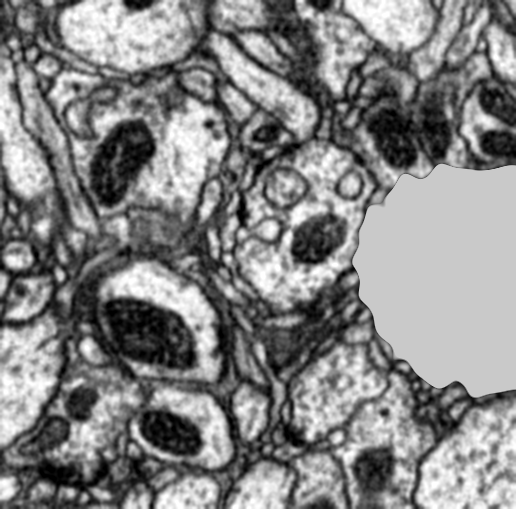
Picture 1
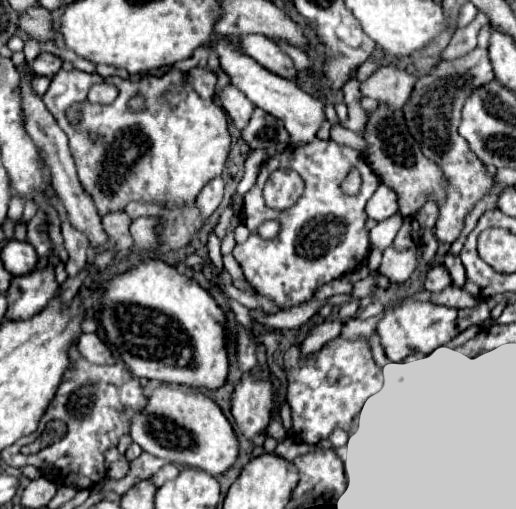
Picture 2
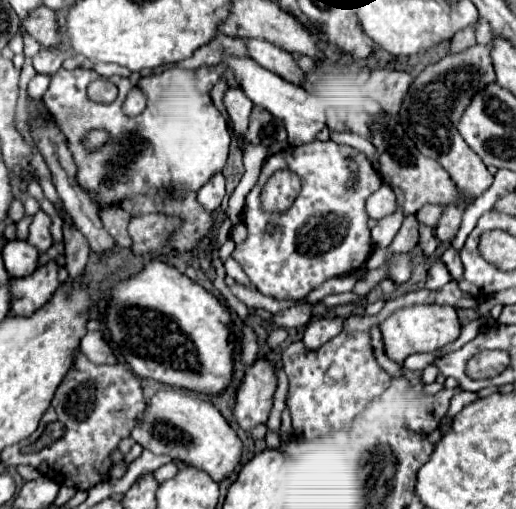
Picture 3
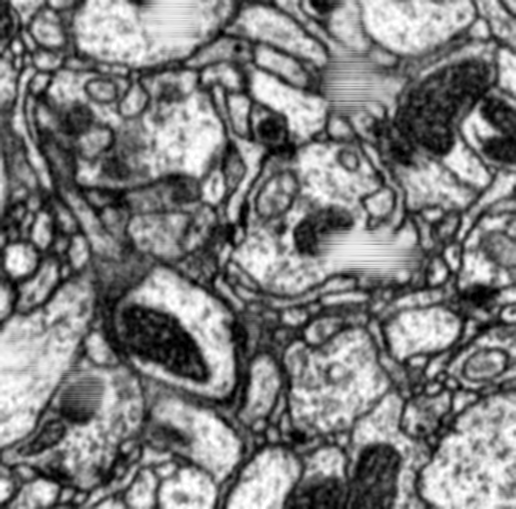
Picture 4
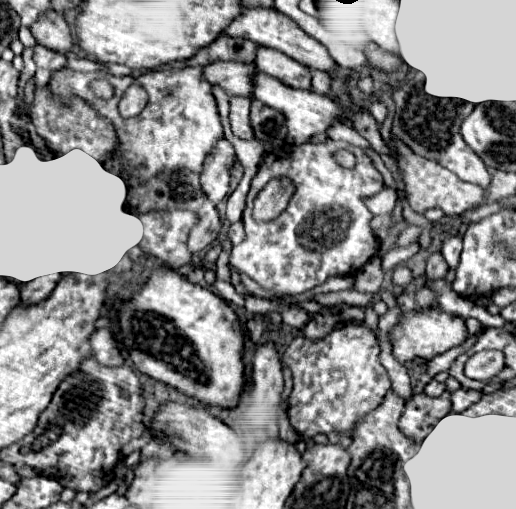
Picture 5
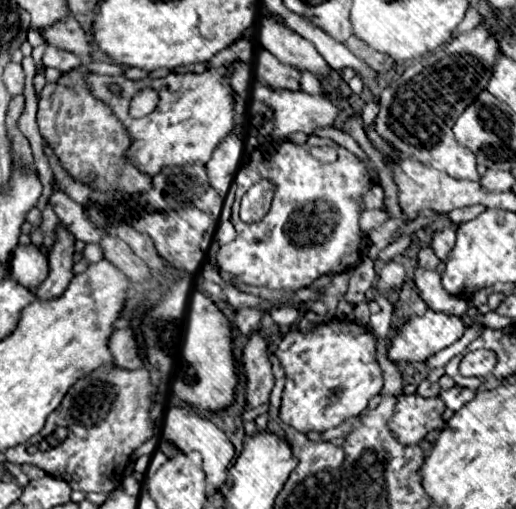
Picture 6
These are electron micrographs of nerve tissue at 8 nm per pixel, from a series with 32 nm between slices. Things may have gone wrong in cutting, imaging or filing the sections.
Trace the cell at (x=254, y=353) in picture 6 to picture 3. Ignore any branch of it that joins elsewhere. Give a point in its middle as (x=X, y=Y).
(x=255, y=398)

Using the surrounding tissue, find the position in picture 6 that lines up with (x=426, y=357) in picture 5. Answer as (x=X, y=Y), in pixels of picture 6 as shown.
(x=419, y=356)

